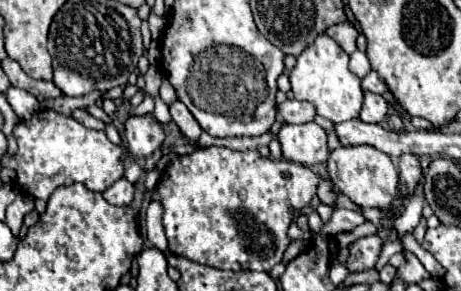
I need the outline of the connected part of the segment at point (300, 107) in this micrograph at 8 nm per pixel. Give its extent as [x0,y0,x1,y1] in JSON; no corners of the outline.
[278,99,316,125]

